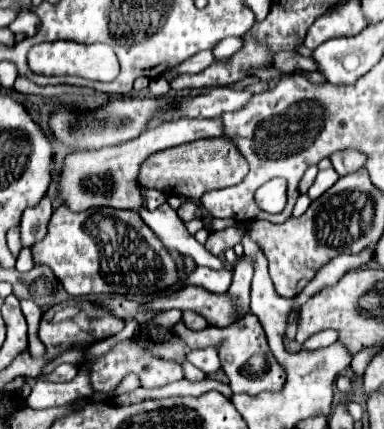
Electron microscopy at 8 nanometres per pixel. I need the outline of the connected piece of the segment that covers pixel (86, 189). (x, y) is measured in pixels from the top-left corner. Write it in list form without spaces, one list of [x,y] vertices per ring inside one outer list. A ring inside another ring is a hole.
[[[183,118],[183,120],[163,122],[159,126],[153,126],[153,128],[145,130],[139,138],[119,144],[119,146],[87,150],[87,152],[73,152],[63,160],[63,168],[61,168],[59,182],[57,182],[59,198],[73,212],[83,212],[83,210],[101,208],[101,206],[133,210],[137,206],[143,206],[139,168],[145,158],[149,158],[151,154],[155,154],[159,150],[173,148],[177,144],[193,142],[199,138],[217,138],[217,136],[223,136],[223,124],[219,118],[213,118],[213,120]]]

